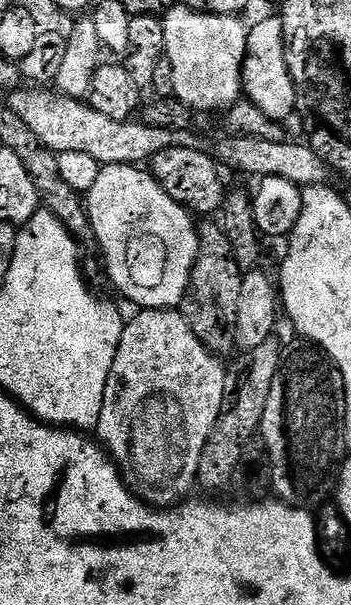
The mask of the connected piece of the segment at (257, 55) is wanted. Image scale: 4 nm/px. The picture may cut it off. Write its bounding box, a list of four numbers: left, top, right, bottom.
[243,17,297,120]

